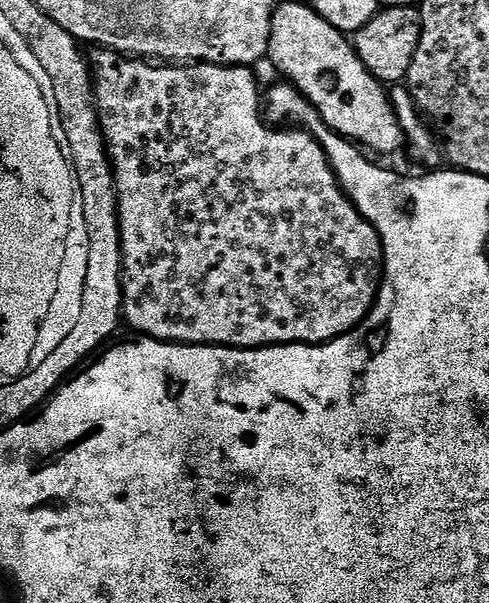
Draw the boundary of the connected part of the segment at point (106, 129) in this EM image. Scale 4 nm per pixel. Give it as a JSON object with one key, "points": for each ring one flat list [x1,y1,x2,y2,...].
{"points":[[97,47,97,48,94,48,94,49,93,49,93,50,92,50,92,52,93,52,93,54,92,54,92,53,91,53,91,52,90,52,90,53,89,53,89,54,88,54,88,57,87,57,87,58,88,58,88,62,89,62,89,64,90,64,90,66,91,66,91,76,92,76,92,79,93,79,93,95,94,95,94,98,95,98,95,118,96,118,96,117,97,117,97,121,98,121,98,123,99,123,99,124,101,124,101,137,102,137,102,139,103,139,103,140,105,140,105,145,106,145,106,147,107,147,107,148,109,148,109,150,107,150,107,156,108,156,108,159,109,159,109,163,110,163,110,165,112,165,112,166,113,166,113,189,114,189,114,190,115,190,115,191,116,191,116,192,117,192,117,226,118,226,118,227,119,227,119,231,120,231,120,232,121,232,121,307,122,307,122,310,123,310,123,321,124,321,124,324,125,324,125,325,126,325,126,326,127,326,127,325,128,325,128,324,129,324,129,325,130,325,130,327,131,327,131,328,133,328,133,329,134,329,134,331,135,331,135,332,134,332,134,334,137,334,137,335,140,335,140,336,142,336,142,337,154,337,154,339,155,339,155,340,156,340,156,341,168,341,168,342,170,342,170,343,180,343,180,344,183,344,183,345,228,345,228,346,230,346,230,347,232,347,232,348,235,348,235,349,264,349,264,348,265,348,265,346,266,346,266,345,324,345,324,344,325,344,325,342,327,342,327,341,334,341,334,340,335,340,335,338,336,338,336,337,341,337,341,336,343,336,343,335,344,335,344,334,345,334,345,333,351,333,351,332,353,332,353,330,354,330,354,329,356,329,356,328,357,328,357,326,358,326,358,325,360,325,360,324,361,324,361,322,362,322,362,321,364,321,364,320,365,320,365,316,366,316,366,315,367,315,367,314,368,314,368,313,369,313,369,312,371,312,371,310,372,310,372,309,373,309,373,302,374,302,374,301,376,301,376,300,377,300,377,290,378,290,378,289,380,289,380,288,381,288,381,278,382,278,382,276,383,276,383,254,382,254,382,252,381,252,381,236,379,236,379,234,377,234,377,229,376,229,376,227,374,227,374,226,373,226,373,224,371,224,371,223,370,223,370,222,369,222,369,221,368,221,368,219,366,219,366,218,365,218,365,216,364,216,364,215,362,215,362,214,361,214,361,212,359,212,359,211,358,211,358,209,357,209,357,208,356,208,356,207,355,207,355,206,354,206,354,205,353,205,353,202,352,202,352,201,350,201,350,200,349,200,349,196,347,196,347,194,345,194,345,192,344,192,344,191,343,191,343,190,341,190,341,184,340,184,340,183,338,183,338,182,337,182,337,176,335,176,335,175,334,175,334,174,333,174,333,168,332,168,332,167,331,167,331,163,330,163,330,162,329,162,329,160,328,160,328,159,327,159,327,155,326,155,326,154,325,154,325,152,324,152,324,151,323,151,323,147,322,147,322,146,321,146,321,143,320,143,320,140,317,140,317,139,315,139,315,138,313,138,313,137,312,137,312,135,311,135,311,134,309,134,309,133,306,133,306,132,305,132,305,130,303,130,303,129,302,129,302,128,300,128,300,127,268,127,268,128,269,128,269,129,265,129,265,125,266,125,266,126,267,126,267,121,266,121,266,118,265,118,265,117,264,117,264,116,263,116,263,97,262,97,262,94,261,94,261,93,260,93,260,95,259,95,259,94,257,94,257,81,256,81,256,79,255,79,255,78,253,78,253,73,252,73,252,72,253,72,253,71,254,71,254,70,253,70,253,69,252,69,252,68,249,68,249,67,246,67,246,66,244,66,244,65,206,65,206,64,204,64,204,63,150,63,150,62,149,62,149,61,148,61,148,60,145,60,145,59,134,59,134,58,133,58,133,57,132,57,132,56,129,56,129,55,126,55,126,54,124,54,124,53,116,53,116,51,115,51,115,50,113,50,113,49,102,49,102,48,100,48,100,47]]}

